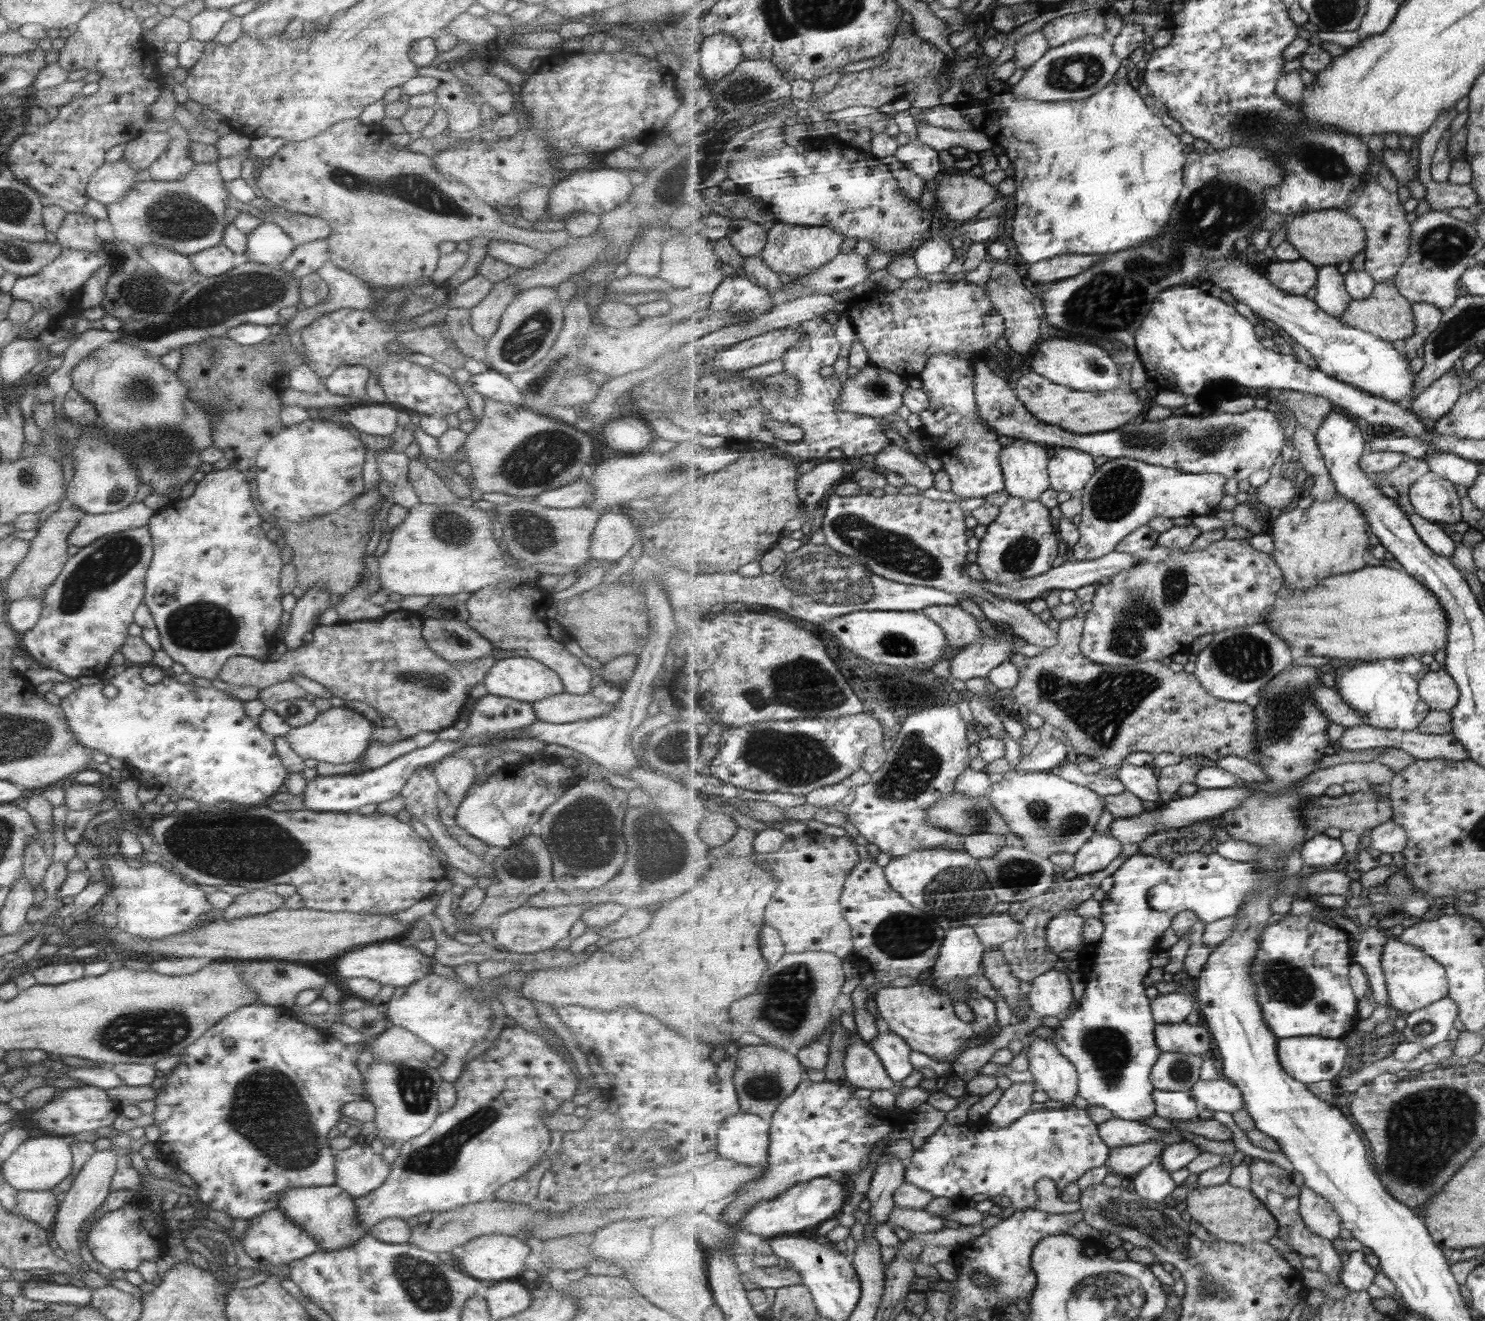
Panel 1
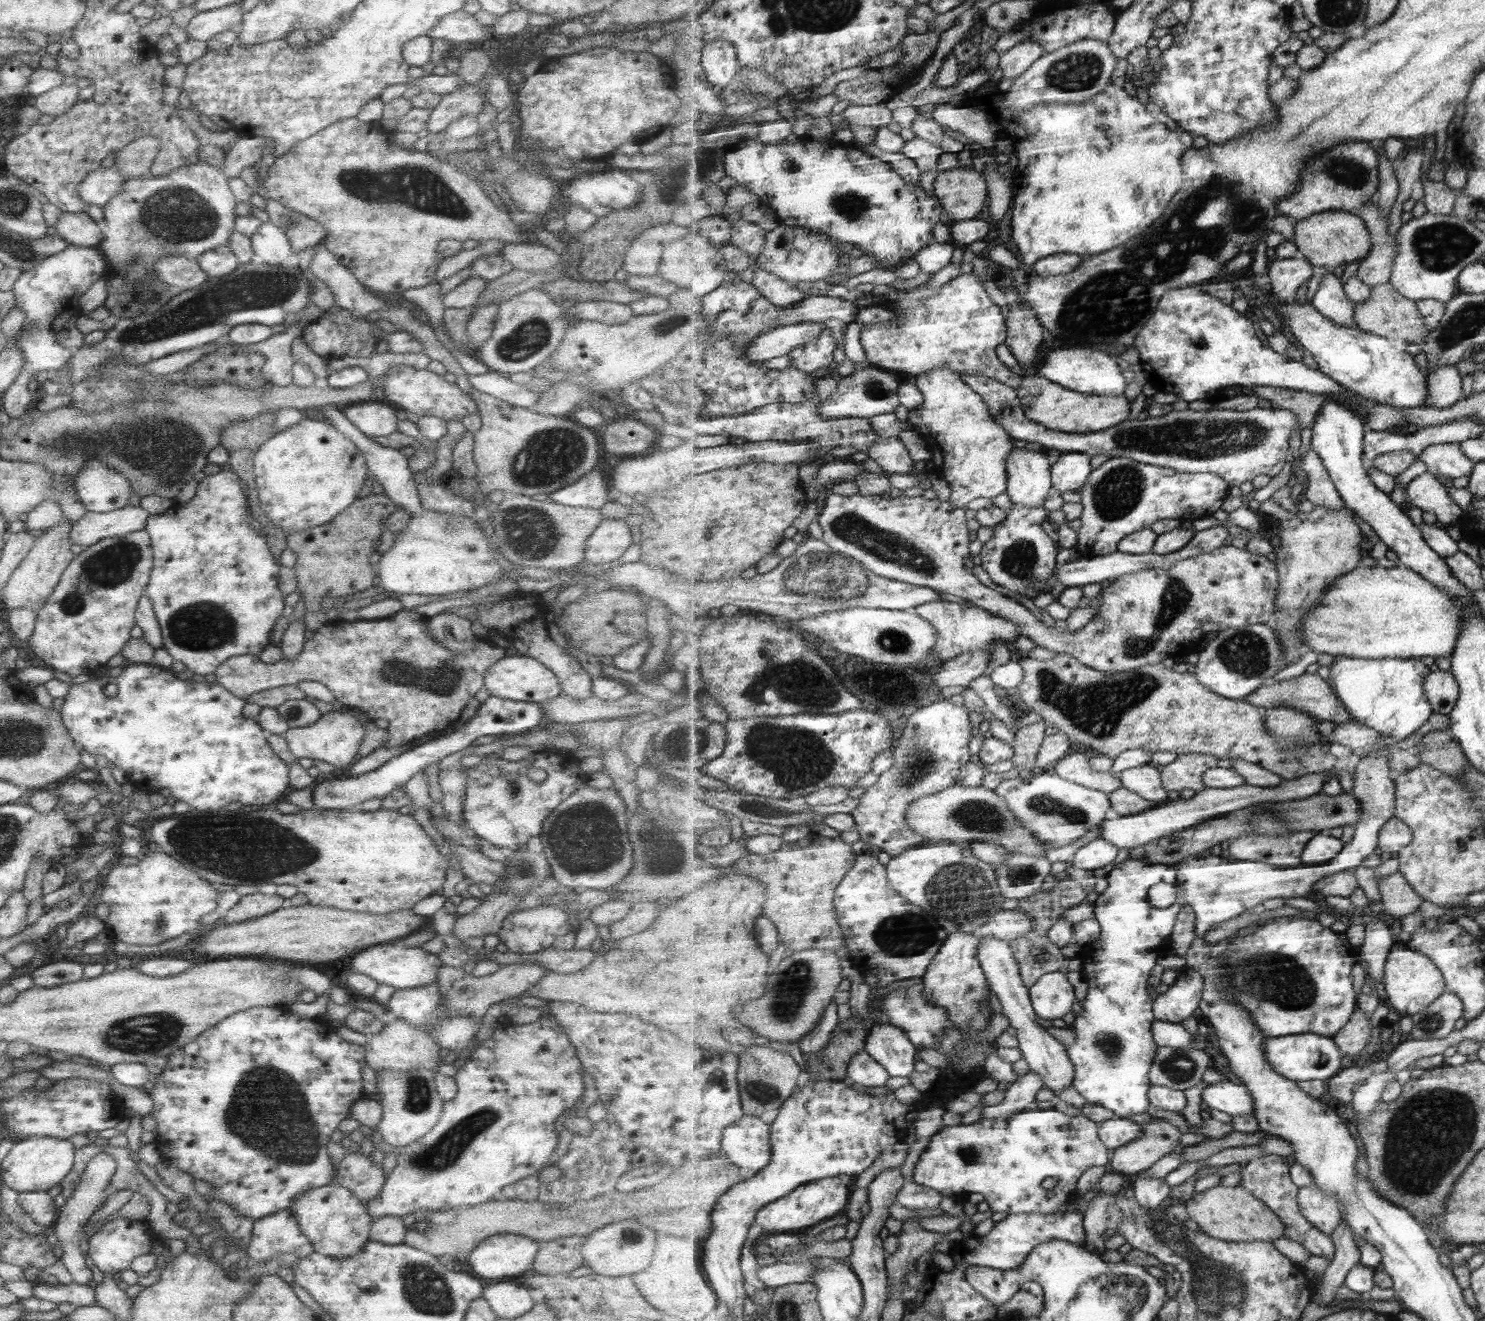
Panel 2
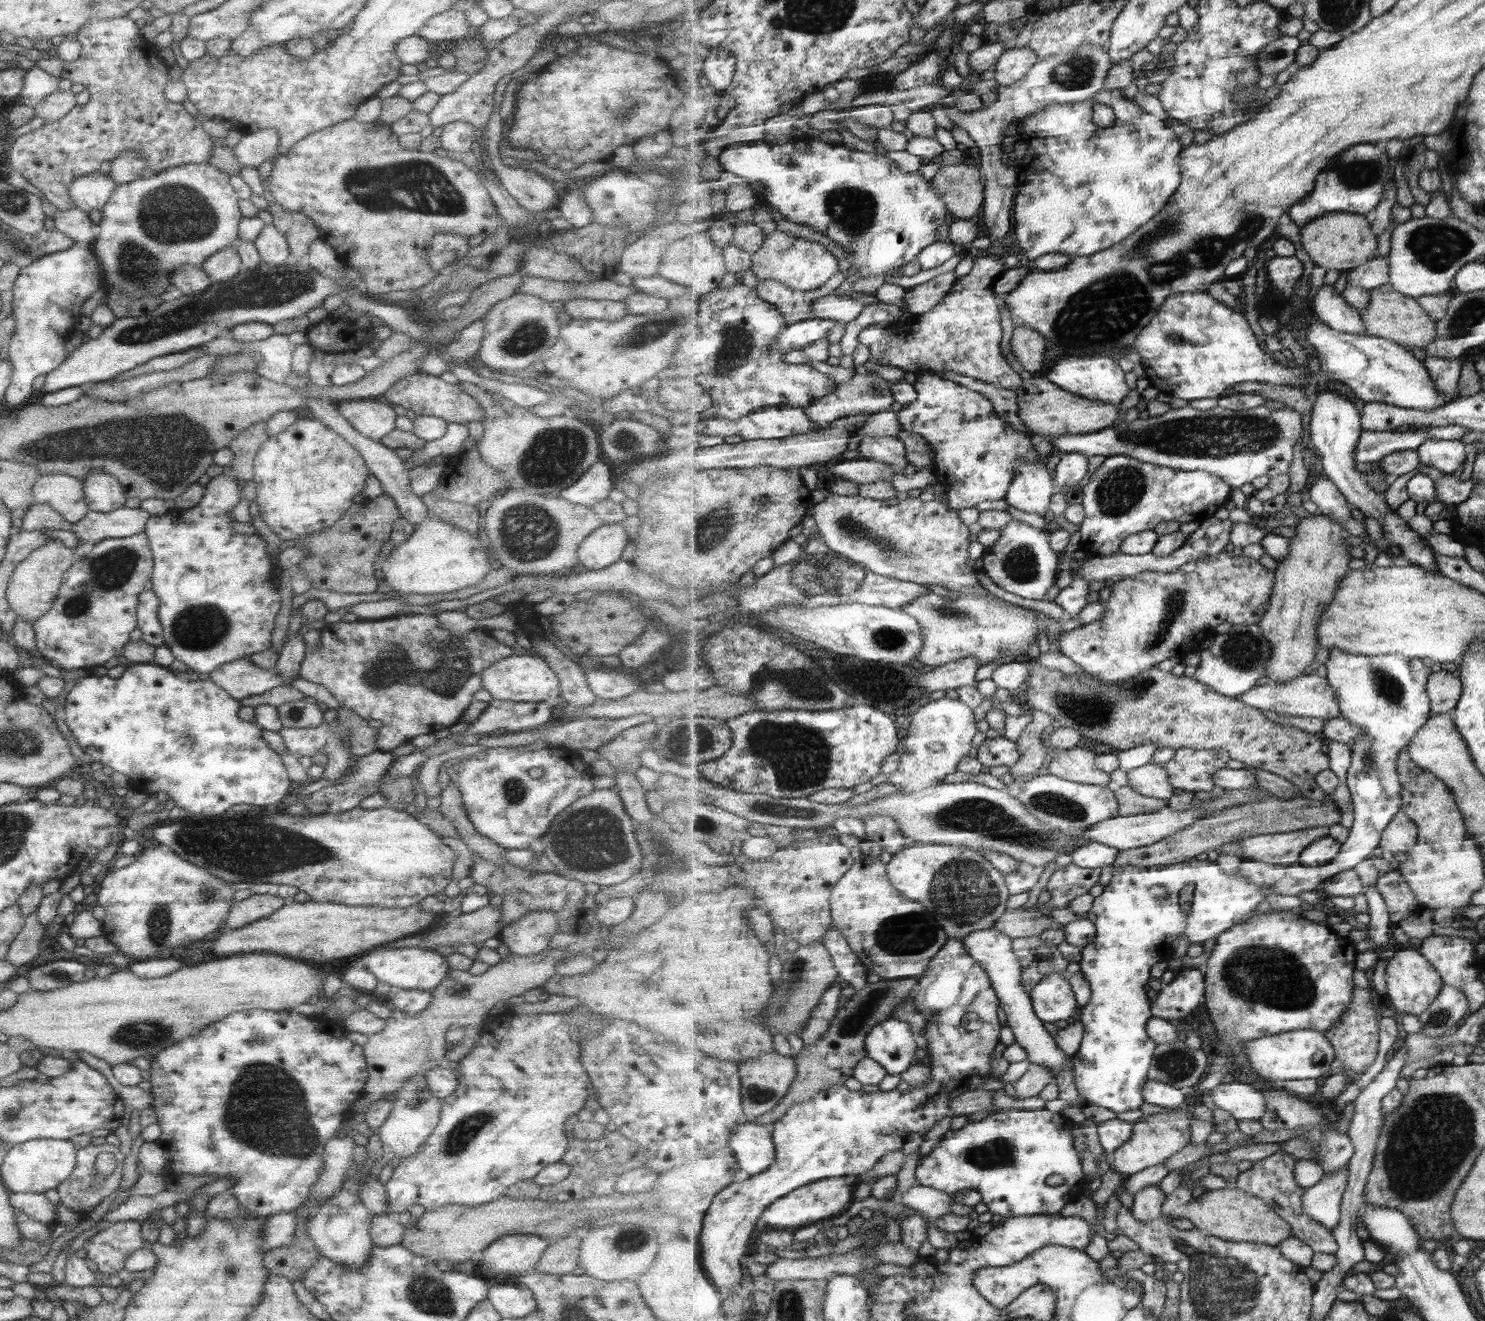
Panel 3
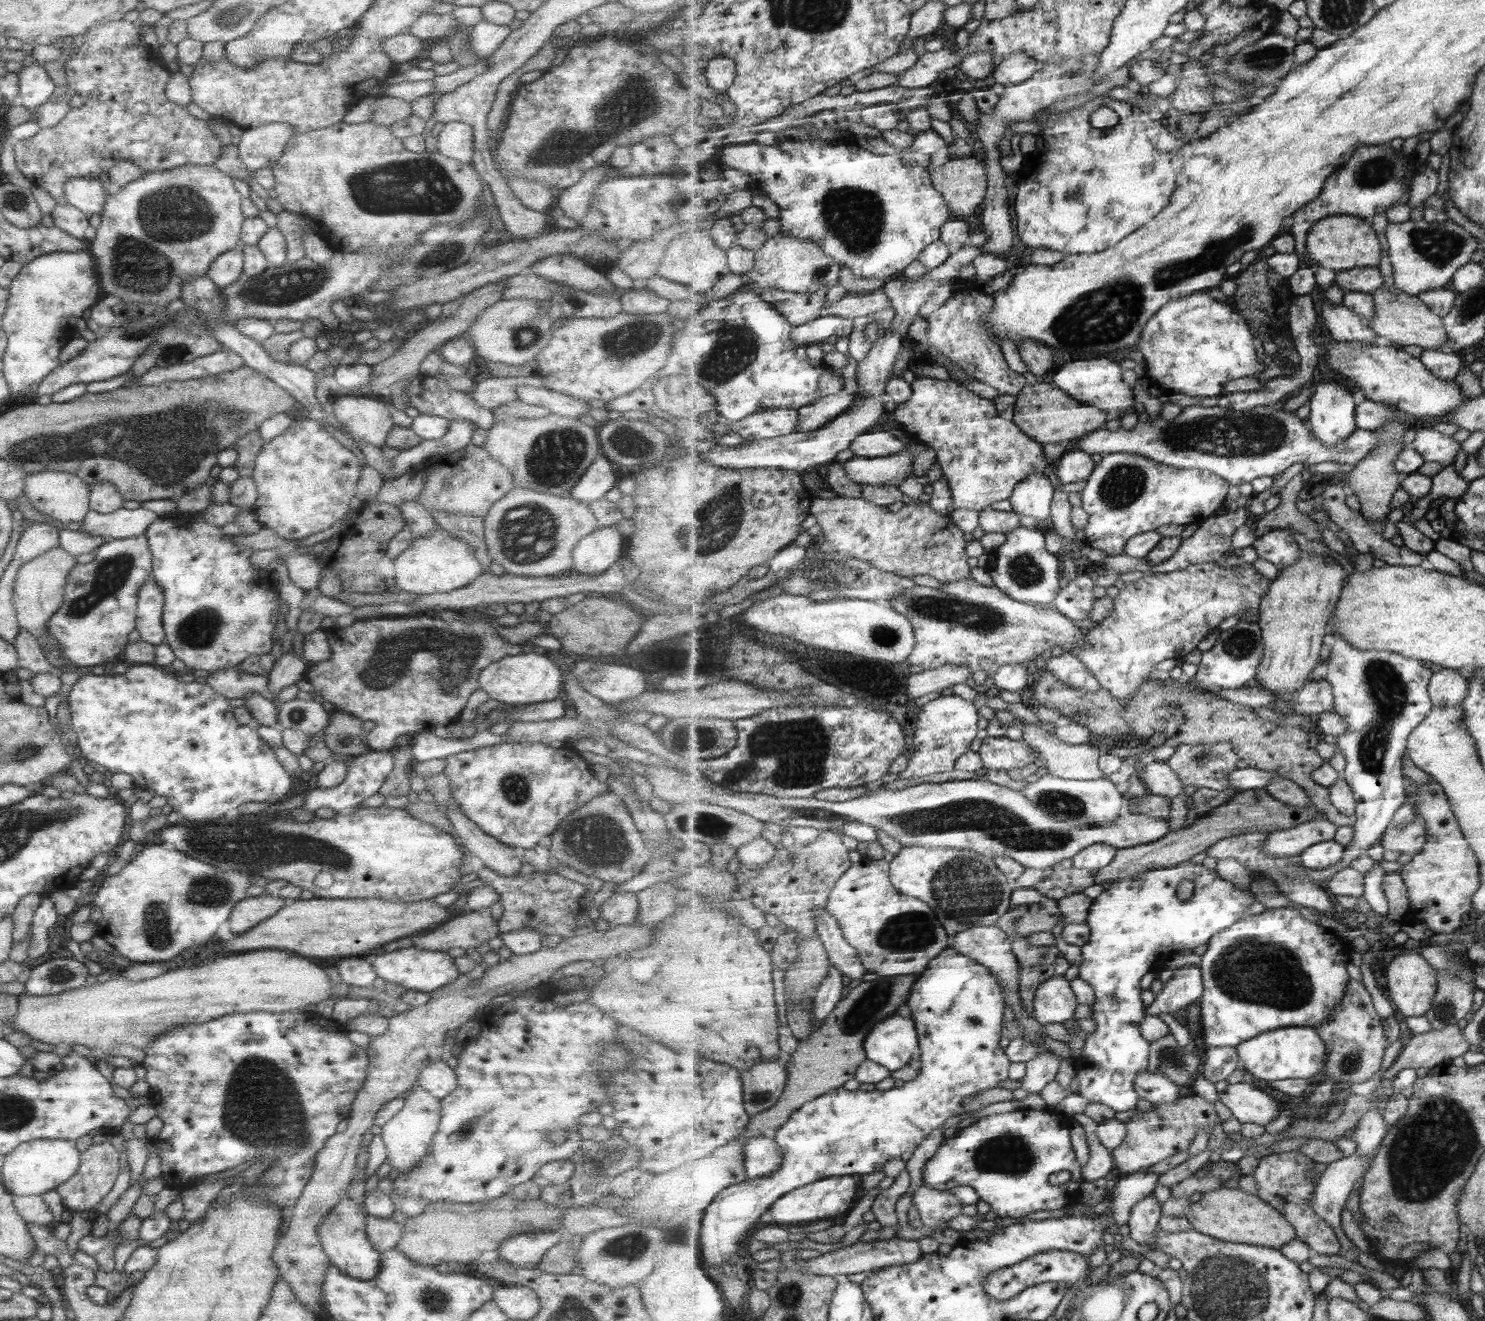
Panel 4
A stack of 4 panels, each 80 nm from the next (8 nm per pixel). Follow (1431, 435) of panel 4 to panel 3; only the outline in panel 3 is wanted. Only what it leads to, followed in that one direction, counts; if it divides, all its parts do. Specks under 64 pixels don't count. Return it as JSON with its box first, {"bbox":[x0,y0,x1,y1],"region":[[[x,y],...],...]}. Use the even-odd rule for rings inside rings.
{"bbox":[1417,439,1467,474],"region":[[[1427,439],[1417,452],[1422,464],[1433,468],[1435,474],[1455,472],[1467,458],[1467,450],[1460,440]]]}

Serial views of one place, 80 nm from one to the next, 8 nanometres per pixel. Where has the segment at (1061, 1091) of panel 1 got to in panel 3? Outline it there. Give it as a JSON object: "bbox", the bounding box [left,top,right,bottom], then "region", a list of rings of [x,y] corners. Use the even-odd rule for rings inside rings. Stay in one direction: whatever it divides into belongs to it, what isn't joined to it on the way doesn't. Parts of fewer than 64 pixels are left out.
{"bbox":[962,927,1071,1078],"region":[[[991,927],[973,931],[962,939],[962,944],[966,952],[989,974],[993,988],[1000,998],[1000,1006],[1006,1013],[1008,1026],[1015,1036],[1015,1042],[1022,1044],[1027,1050],[1030,1061],[1048,1066],[1054,1072],[1055,1078],[1071,1057],[1067,1058],[1067,1054],[1057,1046],[1053,1035],[1045,1030],[1044,1020],[1037,1016],[1031,995],[1023,986],[1023,968],[1019,957],[1014,953],[1013,939],[997,927]]]}

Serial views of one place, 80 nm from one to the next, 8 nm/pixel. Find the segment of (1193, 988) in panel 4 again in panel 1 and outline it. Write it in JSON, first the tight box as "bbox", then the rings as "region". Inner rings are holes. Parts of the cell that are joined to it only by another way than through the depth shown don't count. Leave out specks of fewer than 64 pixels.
{"bbox":[1152,977,1197,1024],"region":[[[1187,977],[1183,982],[1184,989],[1167,994],[1158,994],[1152,1000],[1152,1013],[1157,1024],[1179,1024],[1187,1020],[1187,1016],[1197,1005],[1197,978]],[[1192,979],[1194,980],[1193,982]],[[1192,983],[1192,984],[1191,984]],[[1190,990],[1196,990],[1196,996]]]}

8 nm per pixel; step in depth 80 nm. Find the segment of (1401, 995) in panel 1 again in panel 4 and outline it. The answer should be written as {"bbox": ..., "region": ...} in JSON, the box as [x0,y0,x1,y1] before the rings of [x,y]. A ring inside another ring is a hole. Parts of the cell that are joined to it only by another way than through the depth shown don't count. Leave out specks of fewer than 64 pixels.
{"bbox":[1386,952,1438,1018],"region":[[[1404,952],[1396,956],[1386,967],[1388,994],[1392,998],[1399,1018],[1407,1016],[1426,1016],[1433,1008],[1437,986],[1438,970],[1420,953]]]}

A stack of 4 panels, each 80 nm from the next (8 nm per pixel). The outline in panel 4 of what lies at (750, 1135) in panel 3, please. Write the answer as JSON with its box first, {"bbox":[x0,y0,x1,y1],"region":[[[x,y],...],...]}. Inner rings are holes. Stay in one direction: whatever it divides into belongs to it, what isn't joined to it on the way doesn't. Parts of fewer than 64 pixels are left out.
{"bbox":[744,1135,784,1179],"region":[[[772,1135],[752,1136],[744,1149],[748,1179],[769,1176],[782,1165],[784,1152]]]}

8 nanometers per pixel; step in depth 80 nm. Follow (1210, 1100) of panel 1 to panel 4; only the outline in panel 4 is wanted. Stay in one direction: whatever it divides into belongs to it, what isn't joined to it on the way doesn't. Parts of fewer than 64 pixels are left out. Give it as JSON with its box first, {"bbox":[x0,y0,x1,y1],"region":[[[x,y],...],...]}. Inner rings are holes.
{"bbox":[1220,1083,1281,1126],"region":[[[1248,1083],[1229,1084],[1220,1095],[1235,1119],[1243,1124],[1252,1122],[1261,1126],[1277,1120],[1281,1115],[1281,1104],[1267,1092]]]}

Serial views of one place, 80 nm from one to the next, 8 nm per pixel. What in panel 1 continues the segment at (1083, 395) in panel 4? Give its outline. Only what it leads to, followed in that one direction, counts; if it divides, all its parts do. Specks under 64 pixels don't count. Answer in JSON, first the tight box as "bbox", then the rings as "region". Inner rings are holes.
{"bbox":[1030,338,1125,392],"region":[[[1049,338],[1041,341],[1034,356],[1030,356],[1036,374],[1056,384],[1080,392],[1107,392],[1117,390],[1125,384],[1121,381],[1120,366],[1116,364],[1111,352],[1101,346],[1065,338]]]}

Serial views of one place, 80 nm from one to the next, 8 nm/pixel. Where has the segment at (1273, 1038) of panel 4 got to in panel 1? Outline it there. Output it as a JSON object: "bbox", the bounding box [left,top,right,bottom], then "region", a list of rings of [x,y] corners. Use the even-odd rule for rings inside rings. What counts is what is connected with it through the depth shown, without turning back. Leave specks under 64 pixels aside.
{"bbox":[1277,1036,1350,1084],"region":[[[1296,1036],[1277,1041],[1280,1063],[1293,1078],[1309,1084],[1337,1080],[1346,1070],[1350,1047],[1342,1039],[1322,1036]]]}

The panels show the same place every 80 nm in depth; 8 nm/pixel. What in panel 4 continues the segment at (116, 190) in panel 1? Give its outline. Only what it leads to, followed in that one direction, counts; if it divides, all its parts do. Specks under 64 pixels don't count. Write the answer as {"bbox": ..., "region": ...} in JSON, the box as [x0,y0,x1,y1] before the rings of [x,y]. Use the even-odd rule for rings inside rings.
{"bbox":[62,177,106,216],"region":[[[73,177],[67,179],[62,189],[65,203],[69,206],[74,206],[87,216],[100,214],[106,195],[98,178]]]}

